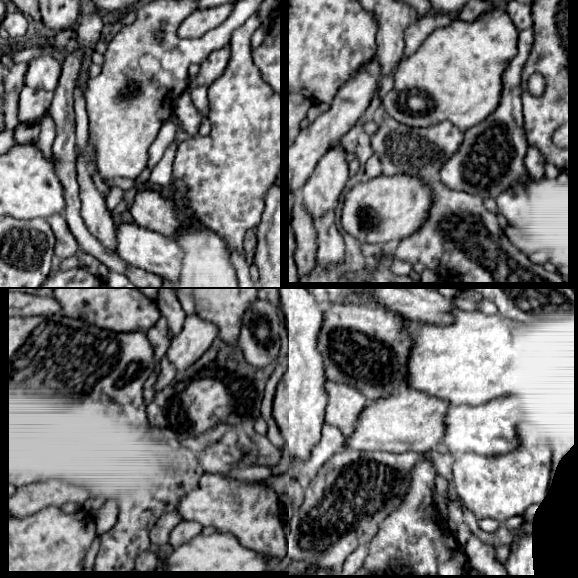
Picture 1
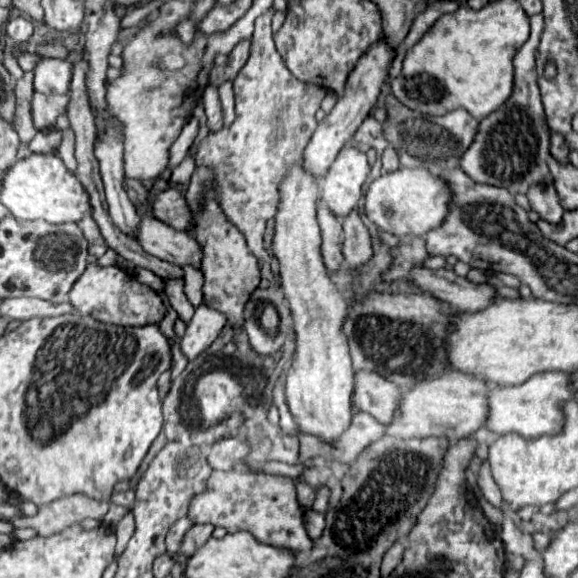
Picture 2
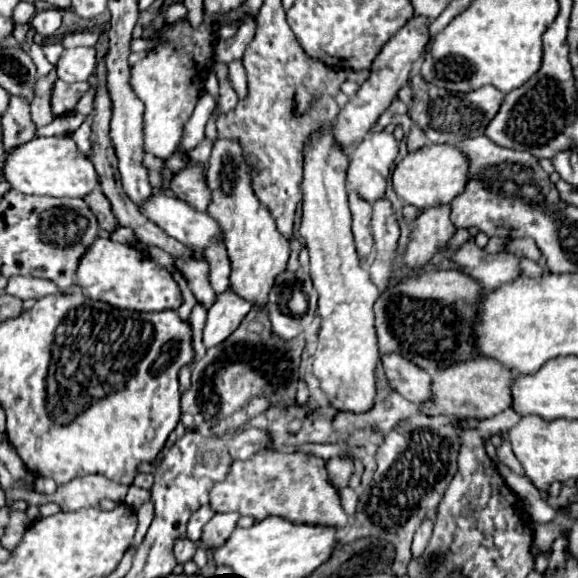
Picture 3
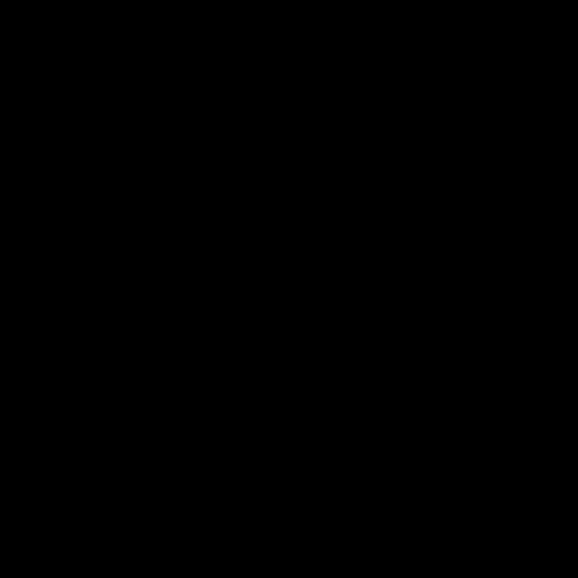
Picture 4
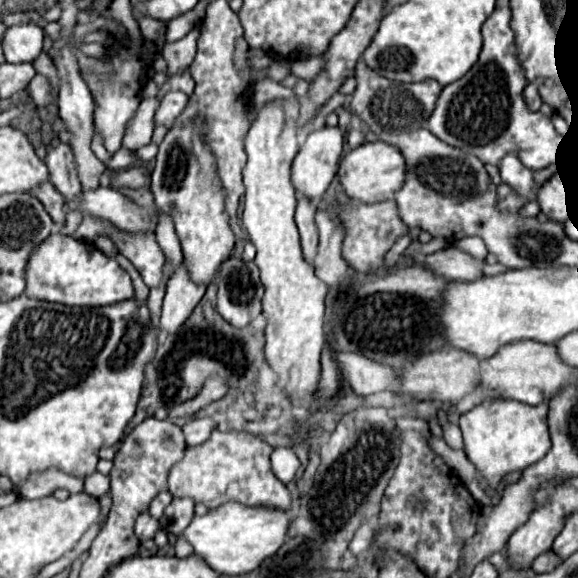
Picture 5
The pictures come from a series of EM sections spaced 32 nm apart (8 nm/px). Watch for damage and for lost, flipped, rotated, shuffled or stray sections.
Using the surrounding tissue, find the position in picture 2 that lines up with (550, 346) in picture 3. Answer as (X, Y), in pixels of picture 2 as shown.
(539, 361)

